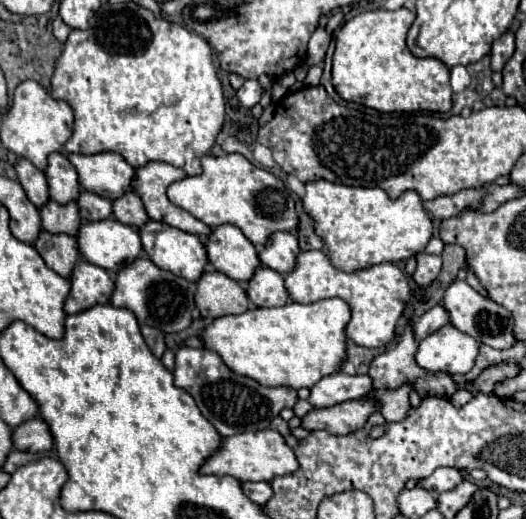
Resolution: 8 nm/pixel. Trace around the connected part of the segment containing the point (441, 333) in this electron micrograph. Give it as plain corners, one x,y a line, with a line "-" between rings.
444,325
436,333
428,335
426,339
422,339
418,343
418,351
414,355
414,361
418,367
432,371
432,373
466,375
472,369
476,355
478,355
478,341
476,339
470,339
470,335
462,335
462,331
454,331
454,327

